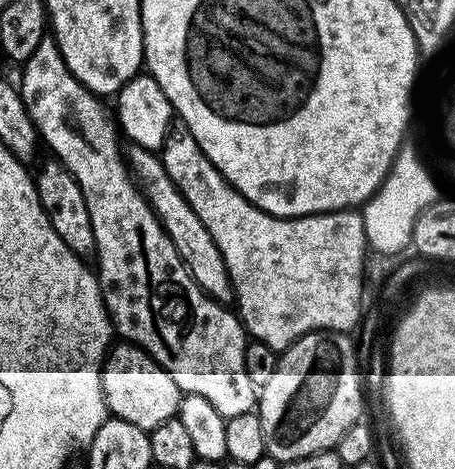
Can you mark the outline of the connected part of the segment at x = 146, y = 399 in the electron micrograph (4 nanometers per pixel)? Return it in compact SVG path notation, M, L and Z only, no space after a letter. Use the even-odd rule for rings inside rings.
M120 342L104 358L102 394L109 413L115 419L125 420L134 426L151 430L162 426L162 422L173 419L180 411L182 393L180 387L162 370L158 362L137 344Z

